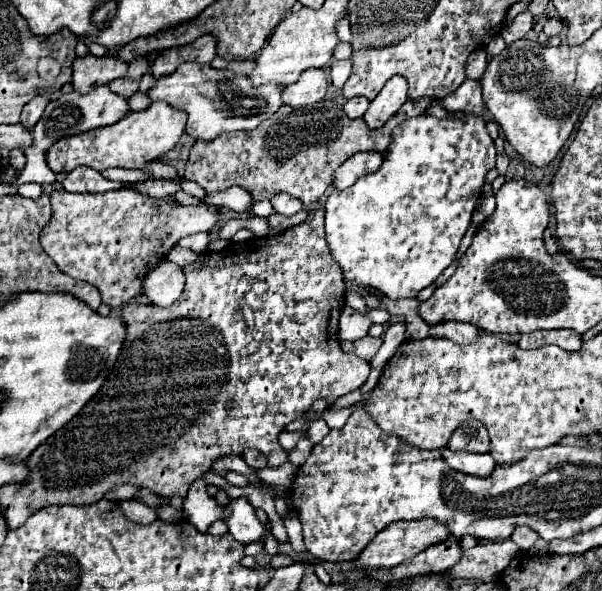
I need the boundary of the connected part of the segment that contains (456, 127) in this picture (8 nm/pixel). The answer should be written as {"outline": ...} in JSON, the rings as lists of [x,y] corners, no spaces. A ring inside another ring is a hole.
{"outline":[[[483,116],[465,120],[411,118],[393,130],[385,162],[373,174],[359,178],[349,190],[333,190],[325,208],[325,238],[347,282],[373,286],[387,298],[411,298],[433,284],[455,260],[461,238],[471,226],[471,214],[481,198],[485,174],[495,168],[495,144],[485,130]]]}

